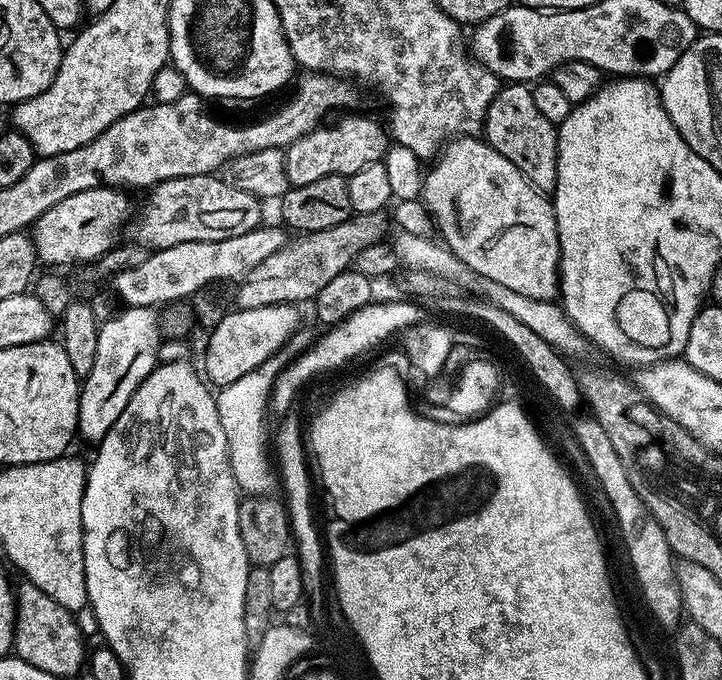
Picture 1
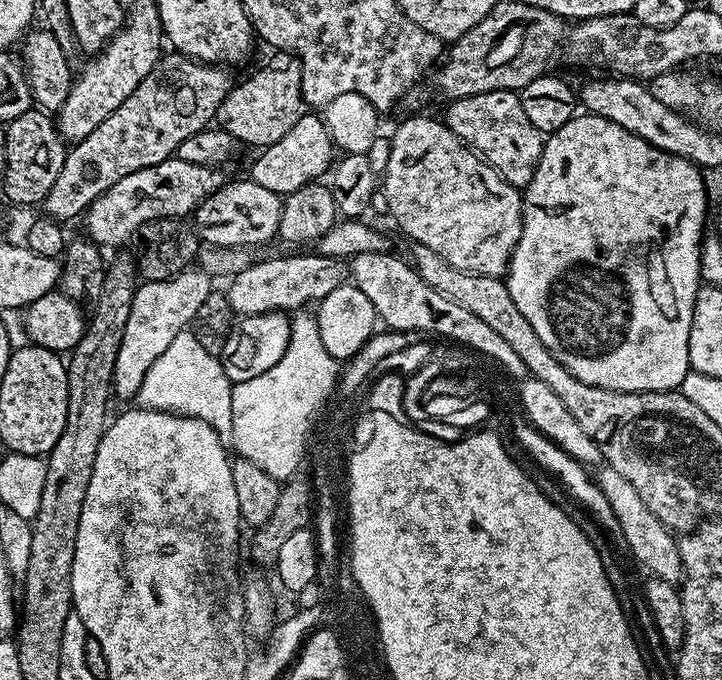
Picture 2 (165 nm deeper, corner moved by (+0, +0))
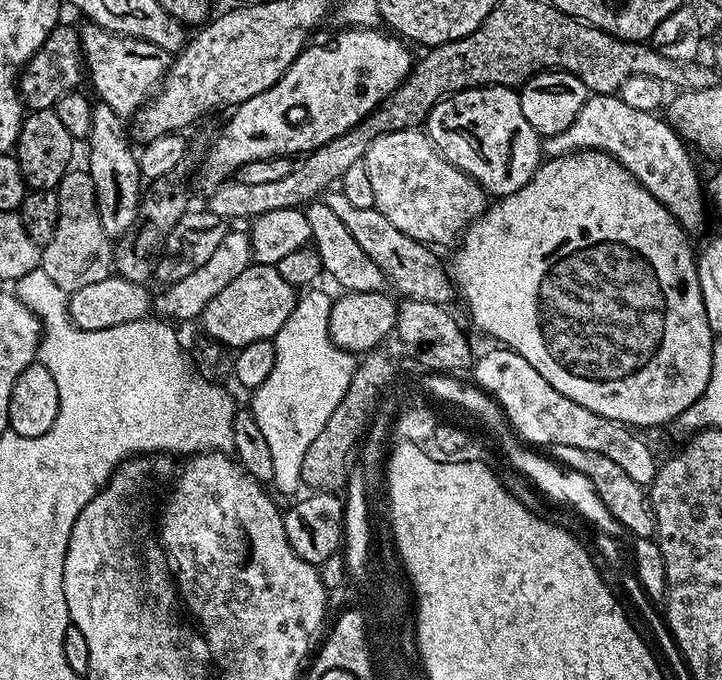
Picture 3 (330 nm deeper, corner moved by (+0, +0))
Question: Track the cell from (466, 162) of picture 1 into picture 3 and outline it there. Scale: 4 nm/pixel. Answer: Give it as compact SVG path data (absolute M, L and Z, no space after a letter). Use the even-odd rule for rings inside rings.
M421 129L379 135L367 146L362 163L374 195L373 207L402 234L426 245L450 241L486 206L484 190L445 160Z

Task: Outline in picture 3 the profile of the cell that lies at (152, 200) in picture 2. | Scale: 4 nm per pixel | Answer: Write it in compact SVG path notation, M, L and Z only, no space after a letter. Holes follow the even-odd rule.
M348 26L340 31L344 32L338 33L333 40L328 40L325 44L309 43L276 84L264 93L256 94L248 101L235 105L232 113L236 113L225 122L220 137L213 142L212 149L208 152L208 157L202 160L204 176L209 180L209 185L223 184L246 162L269 160L275 156L296 158L346 134L354 125L361 124L408 76L414 56L408 53L409 45L401 37L387 31L380 32L379 27Z

